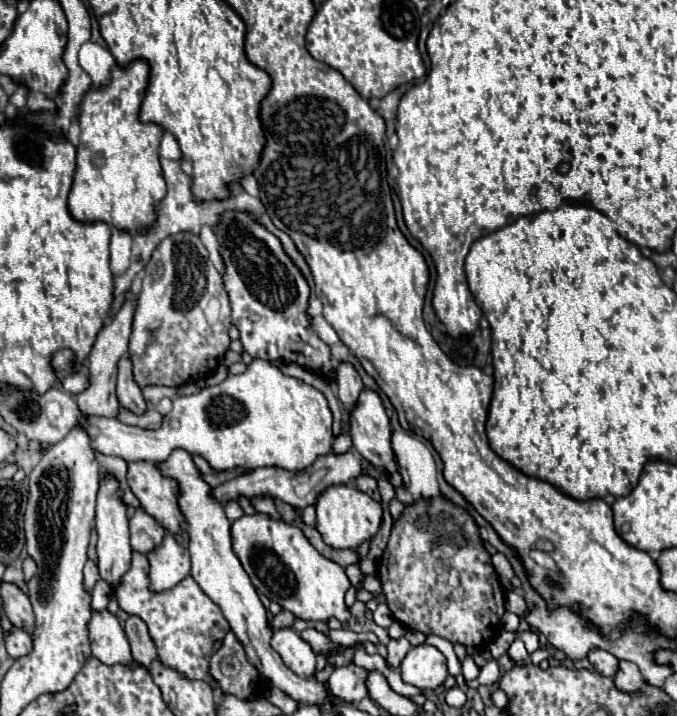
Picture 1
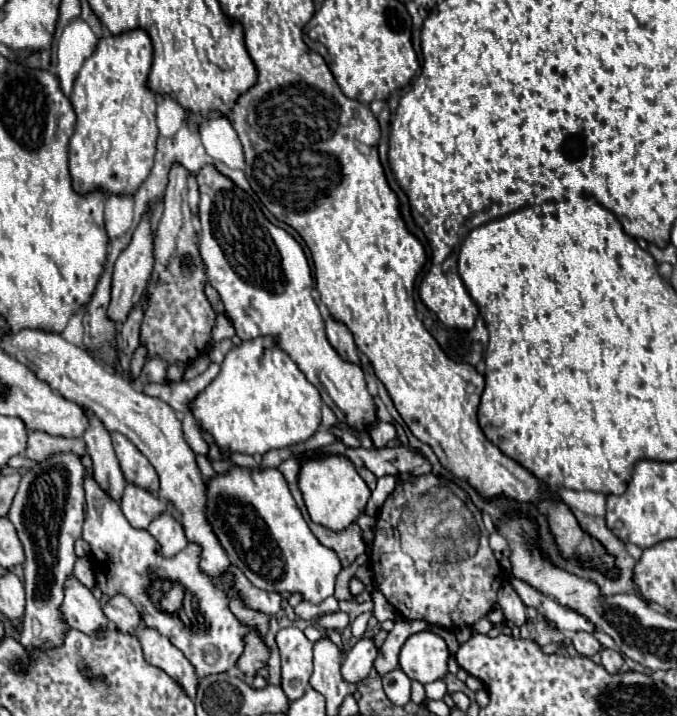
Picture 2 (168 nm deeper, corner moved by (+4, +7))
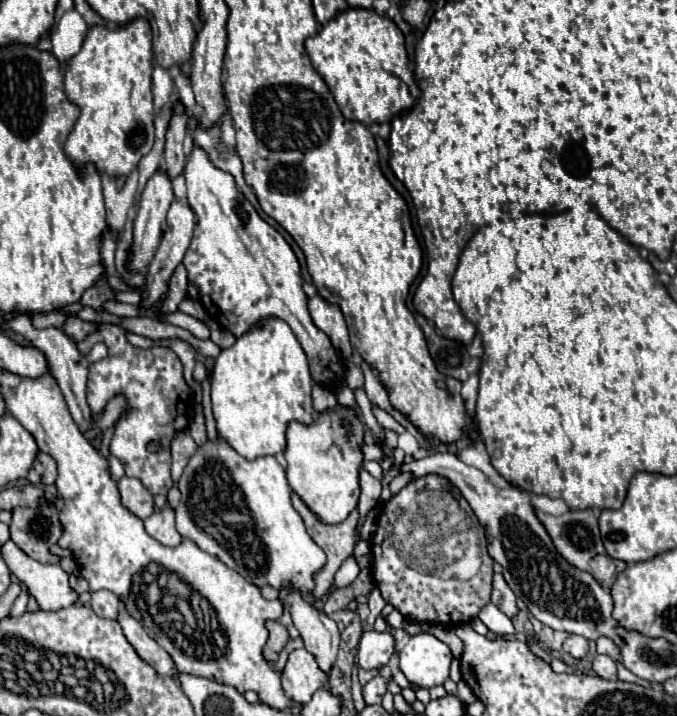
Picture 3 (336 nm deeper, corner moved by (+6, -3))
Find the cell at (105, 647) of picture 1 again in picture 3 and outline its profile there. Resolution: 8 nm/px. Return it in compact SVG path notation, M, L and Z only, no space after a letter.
M11 539L1 547L9 571L27 587L29 595L35 597L39 609L43 611L61 611L77 603L79 595L69 585L69 575L59 565L43 565L35 559L29 559Z

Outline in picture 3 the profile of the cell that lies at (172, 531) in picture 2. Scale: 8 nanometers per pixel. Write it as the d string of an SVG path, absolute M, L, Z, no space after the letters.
M165 507L163 511L155 511L151 517L147 517L145 531L167 547L177 547L177 543L181 543L181 539L183 539L181 535L177 535L175 513L169 507Z

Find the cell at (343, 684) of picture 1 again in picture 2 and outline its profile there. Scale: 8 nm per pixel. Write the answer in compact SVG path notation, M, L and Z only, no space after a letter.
M359 639L357 645L347 653L347 657L343 659L343 665L341 665L341 675L345 681L349 683L359 683L363 681L371 667L373 667L373 661L377 657L377 647L375 647L375 641L373 639Z

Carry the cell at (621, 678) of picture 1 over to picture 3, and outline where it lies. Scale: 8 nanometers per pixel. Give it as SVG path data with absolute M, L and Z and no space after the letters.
M595 655L595 661L593 661L593 671L603 677L603 679L615 679L617 677L617 665L611 657L607 655Z

